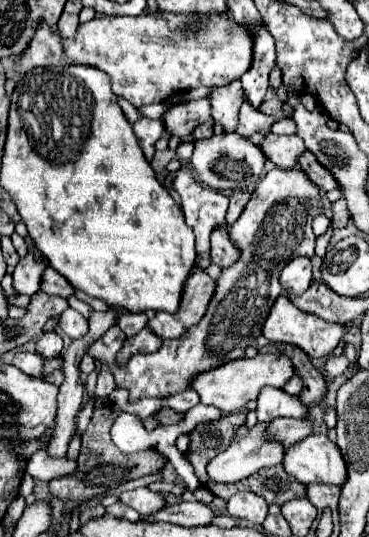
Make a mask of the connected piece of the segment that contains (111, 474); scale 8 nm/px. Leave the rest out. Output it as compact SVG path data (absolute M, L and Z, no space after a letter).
M115 404L95 408L89 426L83 432L83 446L81 446L81 454L77 460L79 470L69 478L51 480L49 482L51 496L55 496L63 502L83 502L83 500L89 500L109 488L123 484L127 480L141 478L145 474L155 474L155 472L163 470L165 460L161 458L161 454L157 454L153 450L145 450L145 452L137 452L137 454L123 454L117 450L117 446L111 442L111 436L109 436L109 428L111 428L113 420L117 418L117 414L119 414L119 408Z

